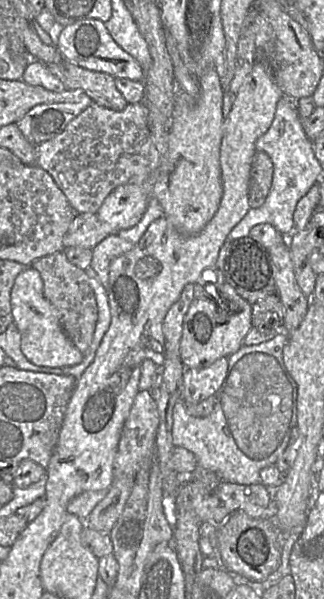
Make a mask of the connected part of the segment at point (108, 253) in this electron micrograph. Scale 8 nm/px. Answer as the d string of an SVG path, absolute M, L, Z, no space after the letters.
M109 234L95 246L90 267L95 270L101 283L107 289L110 265L113 259L127 253L134 247L134 243L122 238L119 234Z

